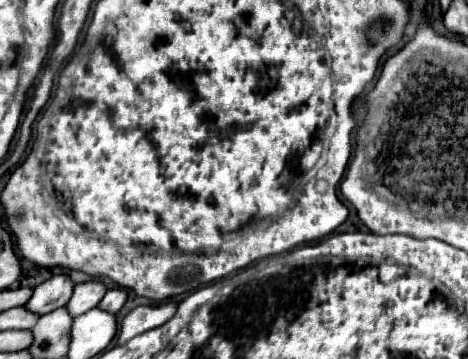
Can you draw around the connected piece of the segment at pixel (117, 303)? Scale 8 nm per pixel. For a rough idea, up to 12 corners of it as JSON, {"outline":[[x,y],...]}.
{"outline":[[121,287],[109,289],[99,307],[117,313],[127,301]]}

